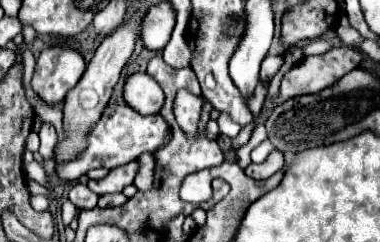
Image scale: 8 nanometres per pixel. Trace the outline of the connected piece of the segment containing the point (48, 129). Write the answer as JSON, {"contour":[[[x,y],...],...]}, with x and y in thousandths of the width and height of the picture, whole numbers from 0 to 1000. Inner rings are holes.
{"contour":[[[111,512],[111,529],[105,529],[105,636],[116,645],[116,653],[142,653],[142,603],[147,603],[147,537],[142,537],[142,521],[137,512]]]}

